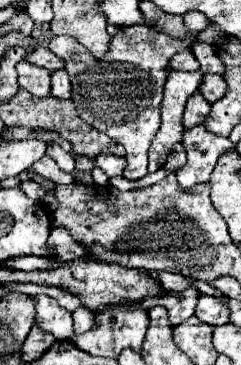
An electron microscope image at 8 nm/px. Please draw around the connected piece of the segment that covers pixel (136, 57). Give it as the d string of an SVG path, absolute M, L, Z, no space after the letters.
M127 26L111 38L111 44L103 58L91 56L83 44L69 36L55 36L49 42L49 50L55 52L65 62L65 70L71 76L73 96L79 116L97 128L99 132L111 136L115 142L123 144L127 150L127 166L121 156L97 156L95 166L101 168L109 178L123 172L129 180L139 180L147 174L147 148L159 130L161 122L161 98L165 84L165 66L171 56L189 48L191 38L177 40L167 34L159 34L149 26Z

